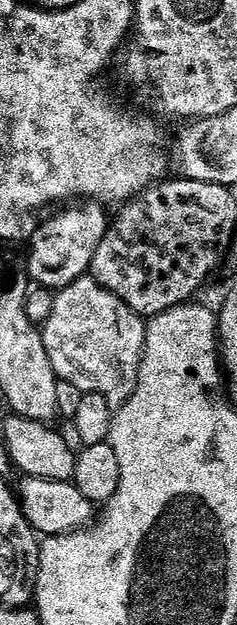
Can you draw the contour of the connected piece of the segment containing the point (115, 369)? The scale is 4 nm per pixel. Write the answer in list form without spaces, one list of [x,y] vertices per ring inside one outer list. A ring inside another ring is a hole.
[[[82,277],[71,285],[60,288],[53,299],[53,308],[43,323],[45,348],[47,357],[51,357],[51,365],[55,369],[58,380],[75,385],[86,395],[98,395],[109,402],[110,407],[121,407],[131,397],[137,384],[141,355],[145,351],[146,320],[136,315],[119,297],[103,289],[91,277]]]

